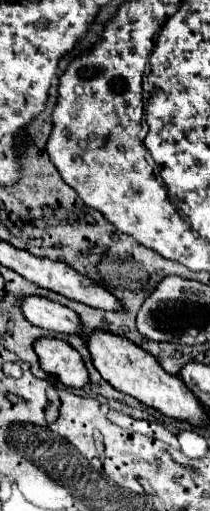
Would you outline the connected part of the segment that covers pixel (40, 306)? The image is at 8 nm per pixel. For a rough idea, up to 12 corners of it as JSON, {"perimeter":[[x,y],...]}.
{"perimeter":[[22,296],[30,324],[84,336],[78,314],[42,296]]}

